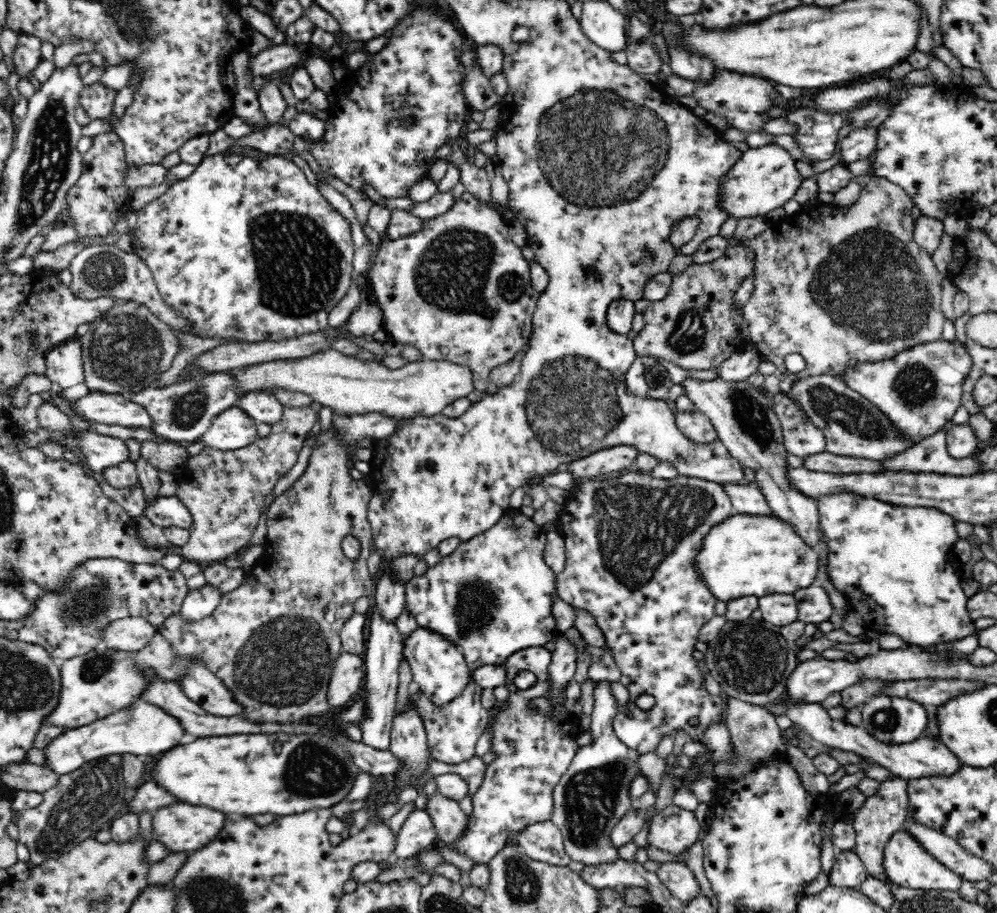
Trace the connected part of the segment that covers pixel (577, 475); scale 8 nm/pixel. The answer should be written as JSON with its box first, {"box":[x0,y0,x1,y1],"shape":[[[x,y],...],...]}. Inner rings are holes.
{"box":[563,445,639,480],"shape":[[[630,445],[606,447],[588,457],[566,464],[563,469],[570,472],[576,480],[594,479],[630,470],[639,454],[636,447]]]}

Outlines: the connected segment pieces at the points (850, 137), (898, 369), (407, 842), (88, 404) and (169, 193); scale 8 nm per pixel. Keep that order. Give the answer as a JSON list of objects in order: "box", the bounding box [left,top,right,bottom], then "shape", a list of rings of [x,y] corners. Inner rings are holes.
[{"box":[840,126,878,164],"shape":[[[867,126],[851,131],[840,144],[842,162],[850,164],[856,160],[871,158],[878,144],[878,127]]]},{"box":[836,339,972,444],"shape":[[[940,339],[918,344],[892,359],[851,367],[836,378],[878,407],[898,429],[900,439],[916,444],[916,438],[922,440],[937,433],[948,420],[953,420],[962,405],[963,384],[970,370],[972,357],[966,347]]]},{"box":[394,809,438,860],"shape":[[[414,809],[396,835],[394,860],[416,858],[422,850],[438,845],[434,824],[426,810]]]},{"box":[74,393,152,428],"shape":[[[89,393],[77,400],[74,408],[84,420],[134,428],[150,427],[152,424],[148,409],[124,395]]]},{"box":[132,151,354,342],"shape":[[[227,151],[205,156],[190,176],[172,183],[159,198],[137,210],[137,224],[132,232],[134,253],[136,253],[152,271],[156,287],[164,302],[174,312],[186,318],[196,336],[202,338],[224,338],[241,342],[279,342],[294,339],[306,334],[326,330],[328,314],[348,292],[352,284],[352,258],[354,243],[352,242],[350,223],[336,211],[328,200],[314,187],[302,170],[280,154],[272,154],[261,160],[245,155],[245,153],[229,153]]]}]

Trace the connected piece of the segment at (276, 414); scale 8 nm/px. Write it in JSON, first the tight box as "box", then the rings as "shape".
{"box":[237,392,283,426],"shape":[[[248,392],[241,396],[237,406],[247,412],[257,423],[266,423],[272,426],[282,418],[283,405],[267,392]]]}

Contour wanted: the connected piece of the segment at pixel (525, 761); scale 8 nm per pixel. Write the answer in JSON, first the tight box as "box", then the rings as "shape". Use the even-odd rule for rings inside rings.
{"box":[450,646,582,865],"shape":[[[533,646],[515,652],[504,664],[509,696],[498,704],[501,709],[490,727],[490,750],[494,752],[494,759],[487,764],[483,782],[471,797],[474,807],[466,832],[450,847],[474,863],[487,865],[516,834],[528,826],[551,820],[554,788],[580,748],[576,743],[582,734],[579,717],[569,717],[564,704],[552,706],[551,717],[528,705],[532,698],[548,699],[550,663],[551,651]],[[520,670],[534,672],[536,684],[525,690],[516,687],[514,677]]]}

